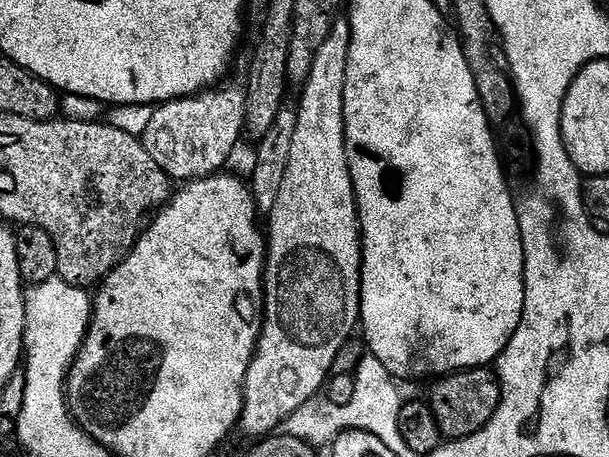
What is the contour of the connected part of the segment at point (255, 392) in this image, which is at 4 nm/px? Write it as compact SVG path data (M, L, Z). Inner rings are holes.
M338 20L330 28L330 34L318 48L318 56L314 56L314 68L310 68L310 76L303 83L300 94L300 106L295 107L298 116L298 128L294 128L294 141L290 147L290 164L286 164L286 176L282 180L282 188L278 192L278 204L274 204L270 217L266 222L266 265L264 268L264 326L260 330L260 343L252 354L252 363L246 372L244 381L244 411L240 414L239 429L248 434L264 436L278 422L285 423L294 411L306 400L319 395L325 389L330 375L333 373L335 358L339 350L353 337L352 329L357 329L360 320L360 268L362 265L362 235L360 233L360 212L356 209L356 193L348 167L346 156L346 136L344 135L344 89L346 88L346 64L350 56L350 40L352 26L347 20Z

